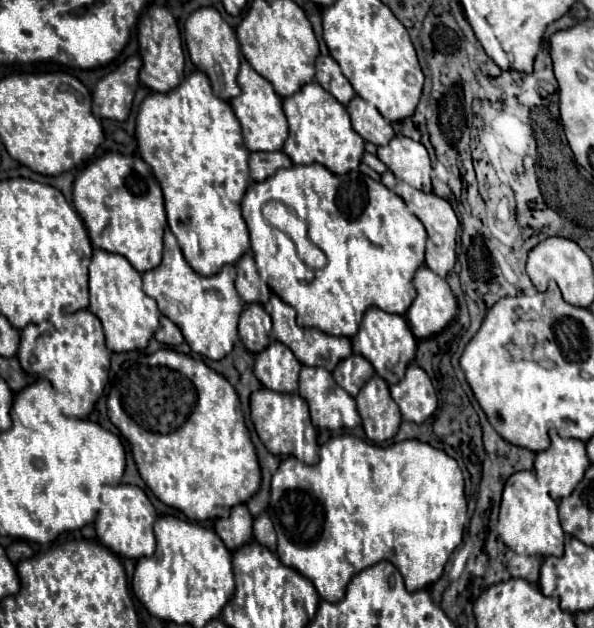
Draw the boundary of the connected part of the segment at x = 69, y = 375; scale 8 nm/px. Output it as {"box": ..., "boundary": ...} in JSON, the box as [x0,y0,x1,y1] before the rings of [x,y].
{"box":[21,309,111,417],"boundary":[[[89,309],[67,315],[61,327],[53,327],[51,323],[31,323],[21,329],[21,367],[27,373],[51,381],[55,393],[59,395],[61,411],[69,417],[87,417],[95,401],[101,397],[109,377],[109,355],[111,353],[105,347],[101,321]]]}

